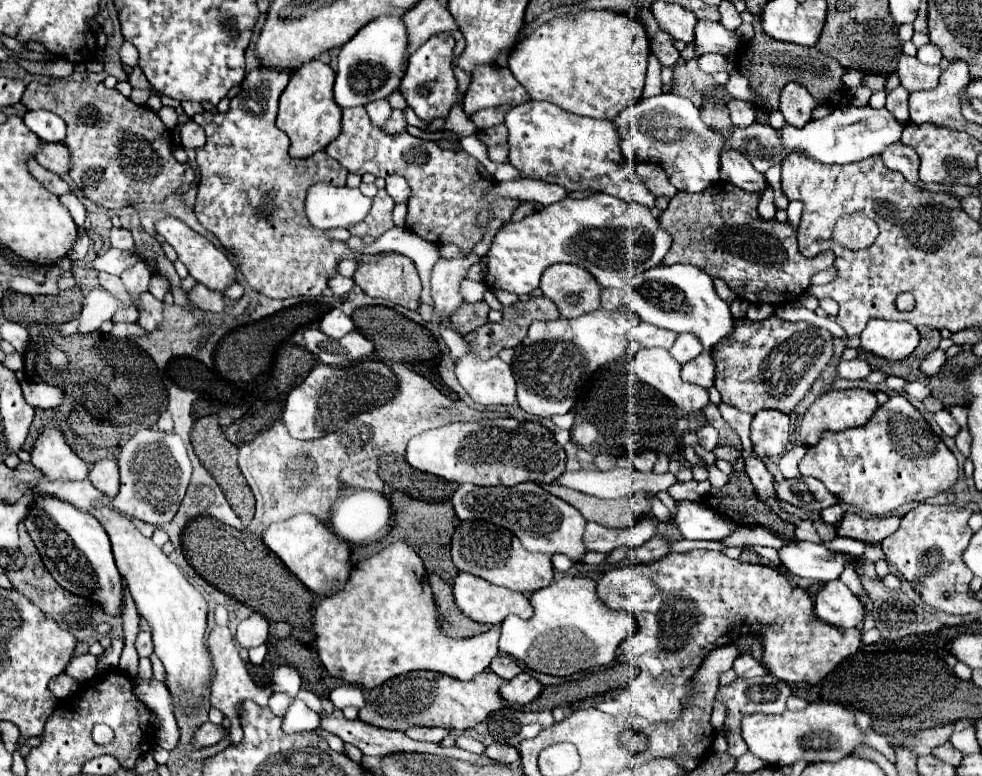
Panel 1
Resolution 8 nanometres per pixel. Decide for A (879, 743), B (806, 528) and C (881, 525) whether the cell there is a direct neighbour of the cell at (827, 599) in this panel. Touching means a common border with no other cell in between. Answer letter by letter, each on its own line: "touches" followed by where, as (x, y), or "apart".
A: apart
B: apart
C: apart

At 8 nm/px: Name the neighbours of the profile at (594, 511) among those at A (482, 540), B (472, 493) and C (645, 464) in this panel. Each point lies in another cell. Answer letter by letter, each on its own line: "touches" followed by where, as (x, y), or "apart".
A: apart
B: touches (564, 501)
C: apart

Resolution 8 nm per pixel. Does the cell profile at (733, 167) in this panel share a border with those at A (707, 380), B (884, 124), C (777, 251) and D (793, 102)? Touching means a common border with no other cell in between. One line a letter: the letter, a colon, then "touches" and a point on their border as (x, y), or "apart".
A: apart
B: touches (745, 157)
C: touches (740, 187)
D: apart

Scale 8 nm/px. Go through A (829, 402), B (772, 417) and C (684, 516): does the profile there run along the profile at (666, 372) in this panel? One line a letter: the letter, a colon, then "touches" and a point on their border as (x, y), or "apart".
A: apart
B: apart
C: apart

